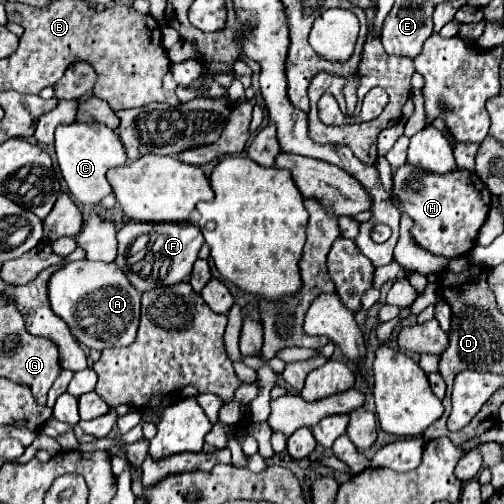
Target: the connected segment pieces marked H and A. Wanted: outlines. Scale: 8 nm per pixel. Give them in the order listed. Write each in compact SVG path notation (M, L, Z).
M408 162L392 174L392 196L390 202L400 210L400 214L408 214L414 220L410 230L414 242L430 250L436 256L458 258L466 256L476 242L478 230L484 224L492 194L482 182L482 192L478 186L478 178L468 170L450 170L448 174L428 174L428 170L416 170L416 166L408 166Z
M78 260L70 262L68 266L56 270L48 280L48 302L56 316L60 316L76 340L84 344L86 348L114 348L114 346L130 346L136 340L138 320L140 320L140 294L138 290L128 282L126 274L116 264L104 264L104 262L90 262L90 260Z

